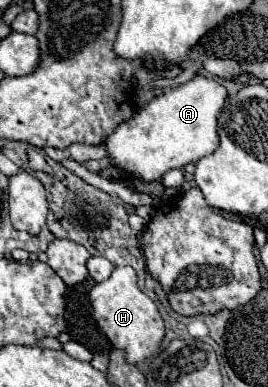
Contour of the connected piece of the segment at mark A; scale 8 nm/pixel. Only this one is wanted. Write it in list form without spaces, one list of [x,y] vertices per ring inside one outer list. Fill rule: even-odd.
[[[194,77],[176,89],[166,89],[132,119],[120,123],[106,135],[104,147],[110,163],[122,173],[150,183],[158,181],[170,169],[182,169],[184,165],[210,155],[220,143],[216,123],[226,97],[228,91],[206,77]]]

